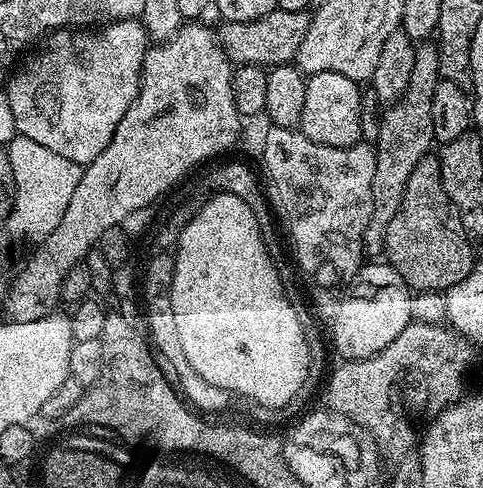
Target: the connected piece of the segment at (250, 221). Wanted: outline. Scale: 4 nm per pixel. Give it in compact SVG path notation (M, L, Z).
M212 193L211 198L203 207L196 209L192 213L191 219L183 226L183 231L179 241L173 250L175 267L173 268L173 284L171 285L171 303L173 304L173 320L177 320L177 336L181 336L181 352L185 352L185 357L189 360L189 365L201 380L209 380L217 388L230 390L232 395L240 399L248 398L248 403L257 406L267 406L271 410L290 407L290 402L299 394L299 389L307 382L307 373L311 370L311 350L312 347L305 340L303 331L305 322L297 316L297 312L291 307L291 300L288 291L283 291L283 282L279 279L279 270L275 267L275 262L271 259L271 254L267 251L267 246L263 243L263 230L259 217L241 200L241 196L232 194Z

